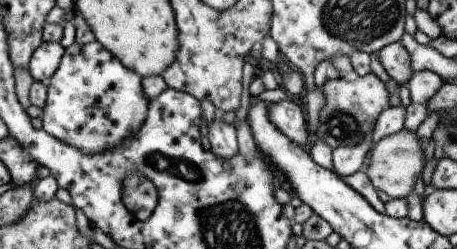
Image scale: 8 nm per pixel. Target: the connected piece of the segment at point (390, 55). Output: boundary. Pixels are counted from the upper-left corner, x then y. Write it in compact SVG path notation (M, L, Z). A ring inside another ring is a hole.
M401 41L386 45L376 52L376 57L382 63L382 67L386 69L386 73L400 86L406 86L412 79L412 75L415 74L412 71L410 53Z

